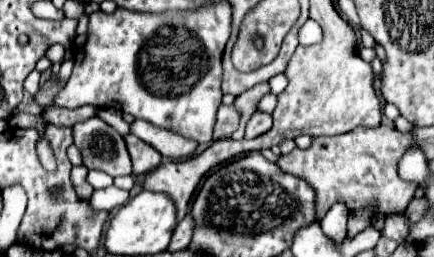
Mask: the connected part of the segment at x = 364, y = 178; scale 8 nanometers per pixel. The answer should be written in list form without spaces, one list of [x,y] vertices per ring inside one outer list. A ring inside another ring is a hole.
[[[379,125],[375,129],[357,129],[337,137],[315,137],[309,149],[295,147],[289,155],[283,155],[277,165],[295,177],[301,177],[317,191],[317,217],[321,219],[335,201],[345,201],[347,207],[359,209],[375,205],[375,215],[389,215],[393,211],[407,209],[413,199],[413,185],[405,185],[397,177],[397,157],[409,145],[409,137],[401,137],[397,129]]]

